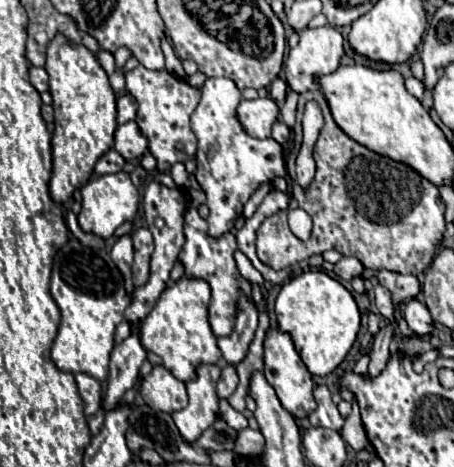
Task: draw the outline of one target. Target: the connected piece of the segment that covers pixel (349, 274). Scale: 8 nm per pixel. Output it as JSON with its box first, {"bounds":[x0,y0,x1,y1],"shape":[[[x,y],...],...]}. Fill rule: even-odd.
{"bounds":[333,258,363,282],"shape":[[[341,258],[341,260],[333,266],[333,272],[335,272],[339,278],[351,282],[353,278],[361,276],[363,264],[361,264],[357,258]]]}

